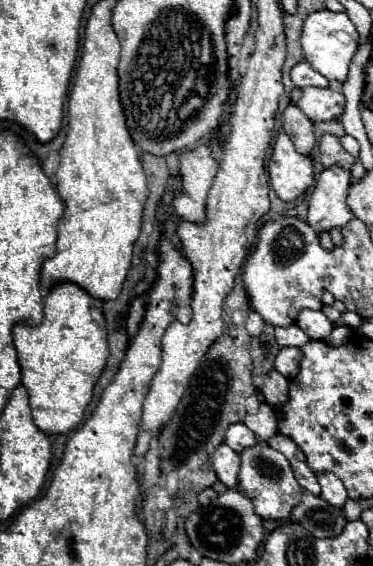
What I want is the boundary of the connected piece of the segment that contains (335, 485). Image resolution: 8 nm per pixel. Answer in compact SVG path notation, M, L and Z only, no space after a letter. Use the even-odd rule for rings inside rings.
M332 473L318 475L318 481L320 481L320 485L322 485L322 497L324 497L330 505L342 509L344 503L346 503L346 499L348 499L346 487L342 485L342 481L340 481L336 475L332 475Z

